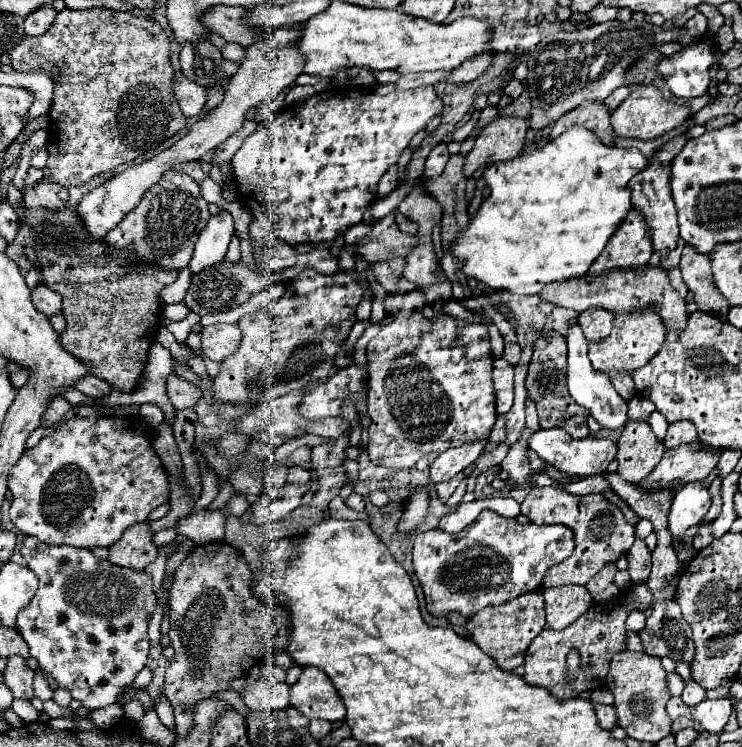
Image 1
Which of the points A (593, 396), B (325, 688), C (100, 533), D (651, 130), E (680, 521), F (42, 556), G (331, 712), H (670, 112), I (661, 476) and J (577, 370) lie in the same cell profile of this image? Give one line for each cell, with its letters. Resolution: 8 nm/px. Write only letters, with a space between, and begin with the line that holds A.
A J
B G
C
D H
E
F
I

